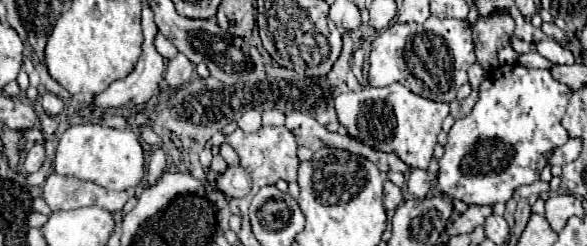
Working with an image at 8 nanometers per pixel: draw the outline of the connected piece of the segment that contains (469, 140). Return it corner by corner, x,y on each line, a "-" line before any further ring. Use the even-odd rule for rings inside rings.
513,63
505,65
505,73
493,71
487,75
479,87
479,99
473,111
457,119
449,131
445,155
439,159
439,191
467,205
495,205
509,201
521,185
537,181
541,169
547,165
549,153
569,139
569,133
561,125
569,97
571,89
555,81
547,69
529,69

